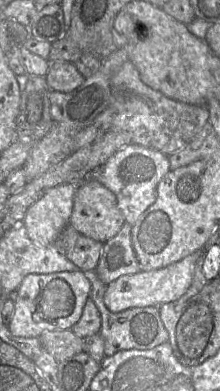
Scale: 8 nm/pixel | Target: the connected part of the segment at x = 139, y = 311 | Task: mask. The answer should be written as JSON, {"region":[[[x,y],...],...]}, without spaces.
{"region":[[[95,270],[85,273],[91,282],[90,298],[100,313],[101,329],[99,333],[104,341],[106,357],[110,357],[121,350],[149,350],[168,342],[169,335],[160,318],[158,307],[136,307],[113,313],[108,310],[103,301],[107,285],[98,278]]]}

